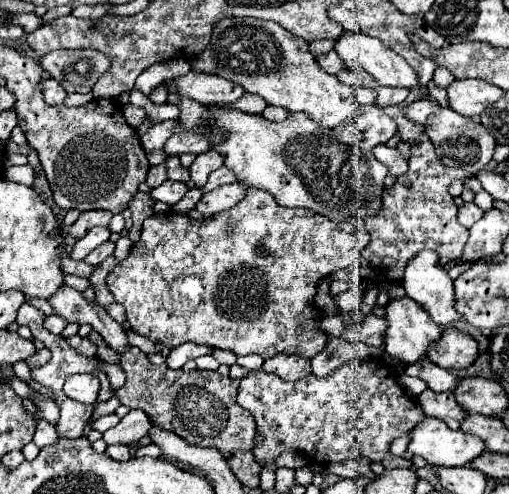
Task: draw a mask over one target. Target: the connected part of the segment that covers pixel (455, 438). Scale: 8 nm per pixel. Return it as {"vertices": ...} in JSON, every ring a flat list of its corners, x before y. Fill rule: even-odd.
{"vertices":[[425,417,407,435,407,453,411,457,423,457,429,465,461,467,485,451,481,439,461,431,451,431,443,421,435,417]]}

